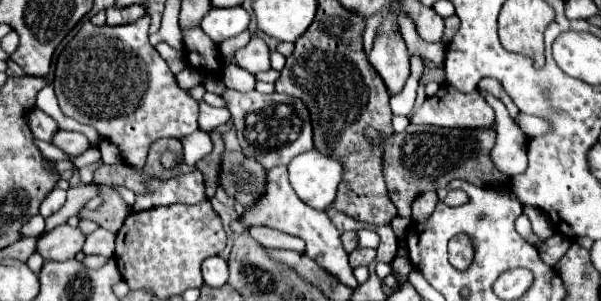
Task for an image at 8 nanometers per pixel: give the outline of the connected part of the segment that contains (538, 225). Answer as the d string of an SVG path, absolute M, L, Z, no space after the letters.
M524 205L524 213L528 215L534 233L536 233L540 239L548 239L548 237L550 237L550 217L544 215L540 209L536 209L536 207L532 207L532 205Z

